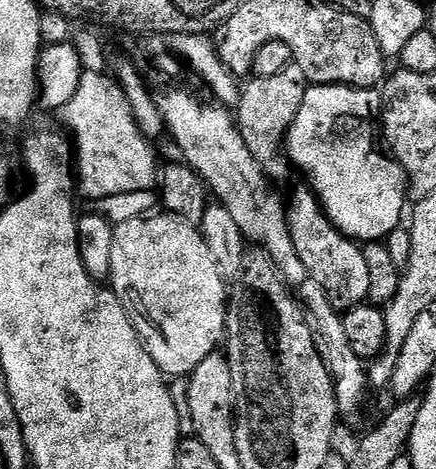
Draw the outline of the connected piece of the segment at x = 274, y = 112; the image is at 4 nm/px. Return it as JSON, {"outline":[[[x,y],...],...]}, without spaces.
{"outline":[[[292,64],[281,68],[281,72],[273,76],[252,77],[250,81],[248,86],[246,83],[239,91],[237,125],[245,144],[249,144],[249,152],[253,152],[253,160],[257,160],[257,164],[268,178],[278,180],[287,174],[287,134],[291,130],[293,120],[297,120],[297,112],[301,112],[301,104],[305,100],[305,92],[309,85],[305,68]]]}

